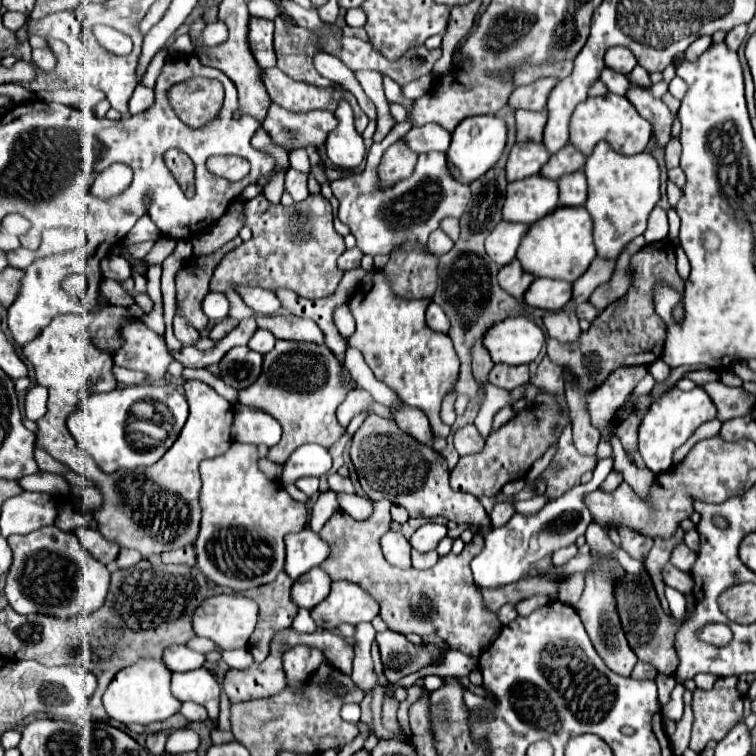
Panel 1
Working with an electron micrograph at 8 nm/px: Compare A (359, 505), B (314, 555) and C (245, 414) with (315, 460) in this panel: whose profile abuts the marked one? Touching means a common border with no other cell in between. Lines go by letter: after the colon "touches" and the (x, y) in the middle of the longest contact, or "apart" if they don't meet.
A: apart
B: apart
C: apart

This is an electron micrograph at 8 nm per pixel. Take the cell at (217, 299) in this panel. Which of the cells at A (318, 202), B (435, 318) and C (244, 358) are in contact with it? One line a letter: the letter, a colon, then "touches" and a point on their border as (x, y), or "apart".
A: touches (217, 291)
B: apart
C: apart

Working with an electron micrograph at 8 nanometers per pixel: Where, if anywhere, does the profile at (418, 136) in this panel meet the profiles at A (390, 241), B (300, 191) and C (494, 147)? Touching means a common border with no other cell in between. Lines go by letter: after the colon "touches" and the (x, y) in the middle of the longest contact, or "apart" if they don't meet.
A: touches (432, 151)
B: apart
C: touches (450, 143)

